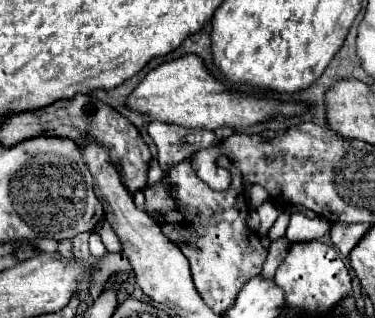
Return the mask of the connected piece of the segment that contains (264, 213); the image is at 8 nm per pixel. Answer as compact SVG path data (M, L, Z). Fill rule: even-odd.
M265 201L259 209L257 215L261 219L261 227L259 227L259 237L265 237L269 233L269 229L273 227L277 215L279 215L279 207L273 201Z

